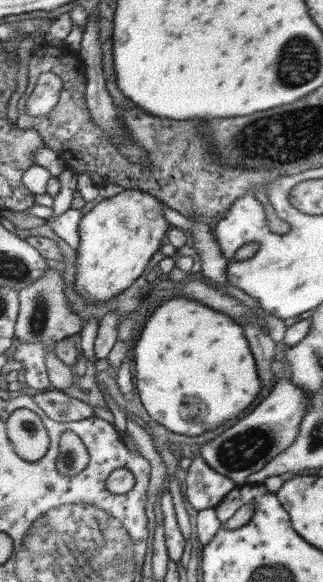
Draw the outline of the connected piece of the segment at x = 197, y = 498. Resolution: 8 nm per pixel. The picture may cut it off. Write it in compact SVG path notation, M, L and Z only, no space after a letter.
M200 456L186 476L186 499L200 512L201 509L215 507L236 486L233 480L209 468Z

